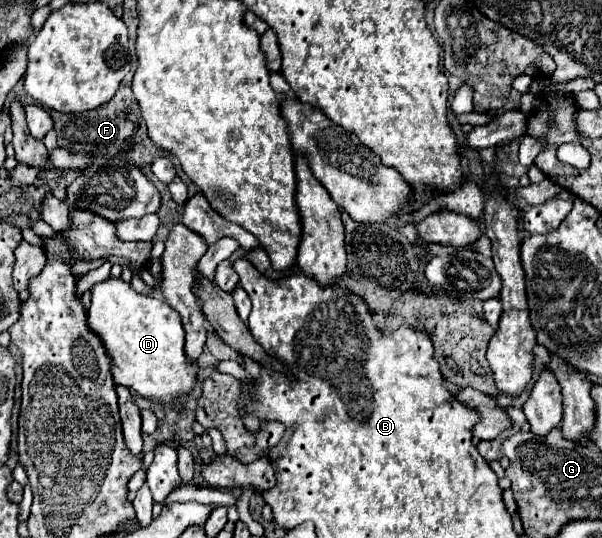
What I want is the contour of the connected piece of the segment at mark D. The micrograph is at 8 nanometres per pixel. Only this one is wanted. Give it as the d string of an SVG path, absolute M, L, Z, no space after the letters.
M110 277L92 287L92 305L88 309L88 325L102 339L106 351L112 357L112 377L116 385L124 385L136 391L140 397L158 401L162 405L170 405L180 409L188 395L194 391L198 381L198 361L192 361L184 353L184 327L180 323L180 315L162 299L136 293L130 283L122 279Z

